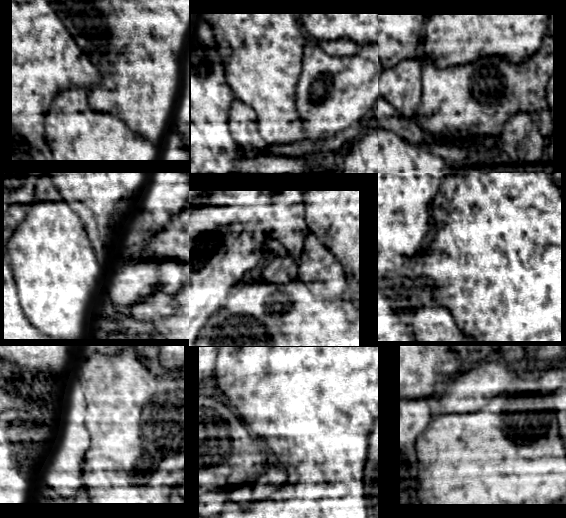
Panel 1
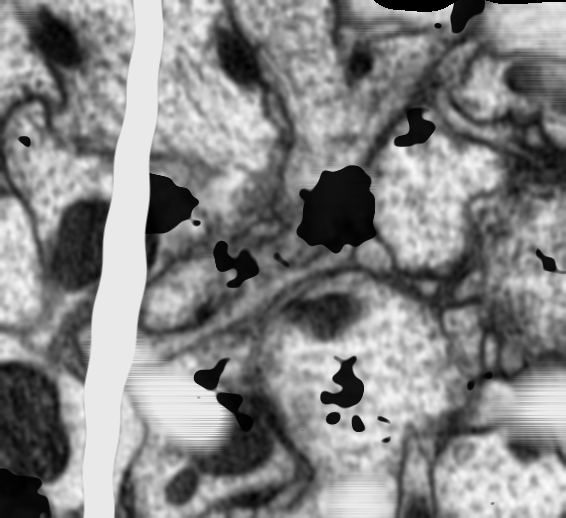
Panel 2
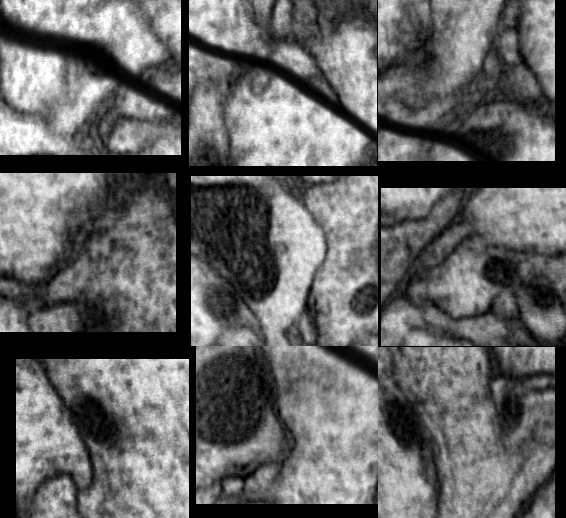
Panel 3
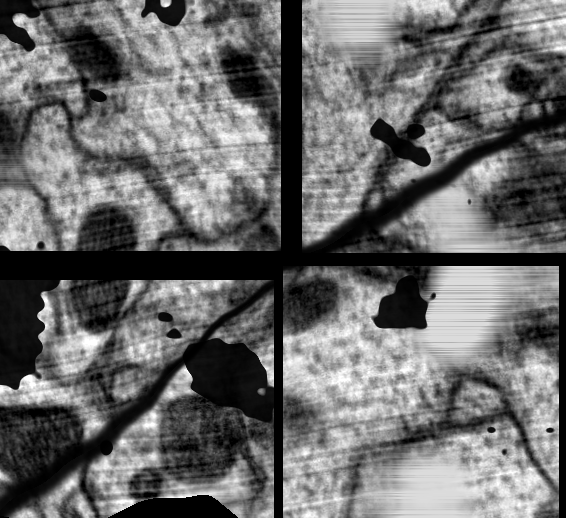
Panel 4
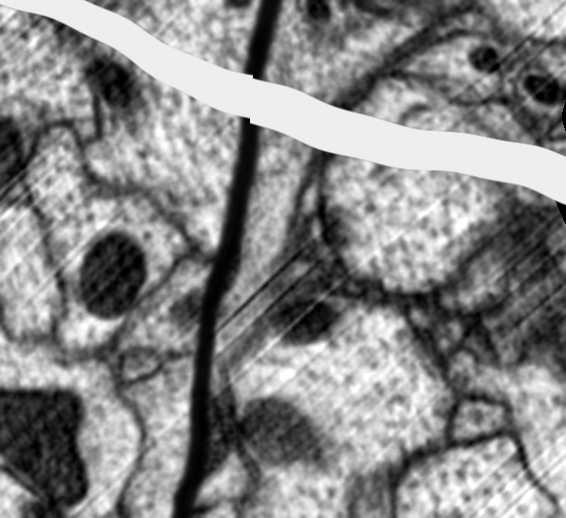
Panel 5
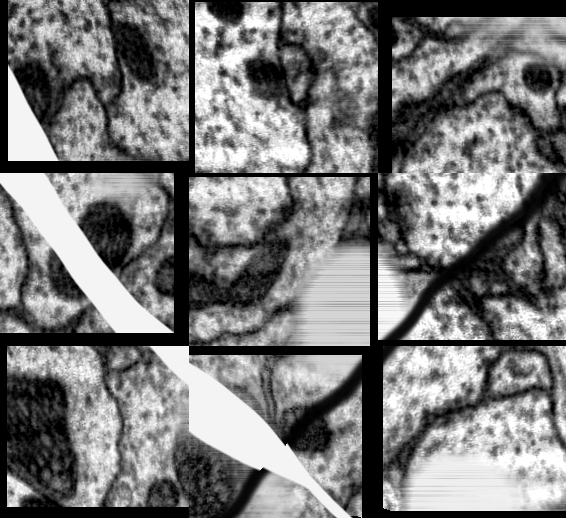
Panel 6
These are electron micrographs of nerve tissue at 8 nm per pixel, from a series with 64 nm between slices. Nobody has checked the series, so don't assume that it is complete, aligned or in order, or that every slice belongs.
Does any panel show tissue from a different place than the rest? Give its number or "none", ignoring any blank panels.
none

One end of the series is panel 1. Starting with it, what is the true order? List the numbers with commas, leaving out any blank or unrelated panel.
1, 2, 3, 4, 5, 6

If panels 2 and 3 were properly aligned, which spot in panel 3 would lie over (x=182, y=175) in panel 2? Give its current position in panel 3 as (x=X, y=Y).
(x=149, y=0)

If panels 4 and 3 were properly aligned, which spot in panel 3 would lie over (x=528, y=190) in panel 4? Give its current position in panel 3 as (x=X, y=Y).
(x=123, y=207)

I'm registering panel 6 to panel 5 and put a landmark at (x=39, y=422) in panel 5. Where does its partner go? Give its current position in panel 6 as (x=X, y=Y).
(x=31, y=410)

